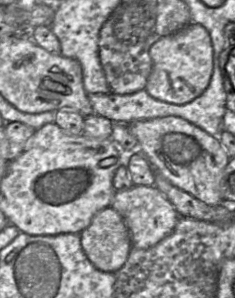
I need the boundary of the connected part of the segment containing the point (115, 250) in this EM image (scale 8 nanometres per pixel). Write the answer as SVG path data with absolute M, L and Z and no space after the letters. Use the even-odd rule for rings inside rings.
M111 206L93 217L90 225L80 233L80 241L89 261L103 272L116 273L131 250L127 226Z

